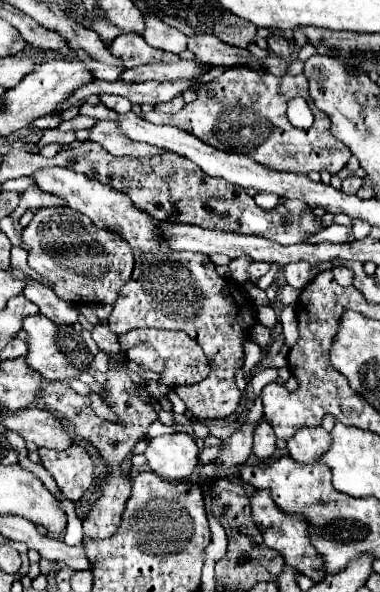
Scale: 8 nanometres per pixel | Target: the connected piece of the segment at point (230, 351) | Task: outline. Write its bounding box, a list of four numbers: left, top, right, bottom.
[32,167,256,419]

